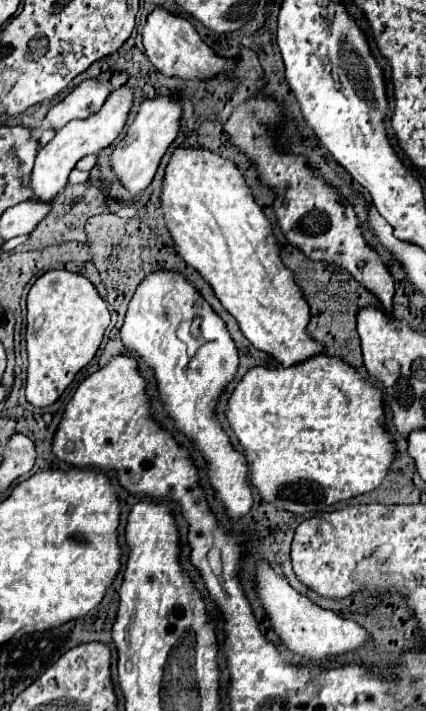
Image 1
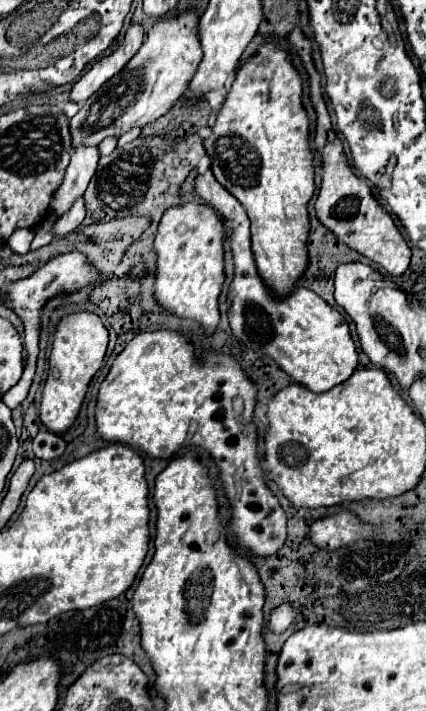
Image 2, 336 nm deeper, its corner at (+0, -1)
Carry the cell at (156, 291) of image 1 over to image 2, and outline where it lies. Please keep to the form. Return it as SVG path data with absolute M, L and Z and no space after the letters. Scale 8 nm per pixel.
M185 203L165 211L155 237L157 271L153 283L155 301L181 319L193 319L213 333L219 325L217 295L225 279L223 273L223 223L217 213L203 203Z

